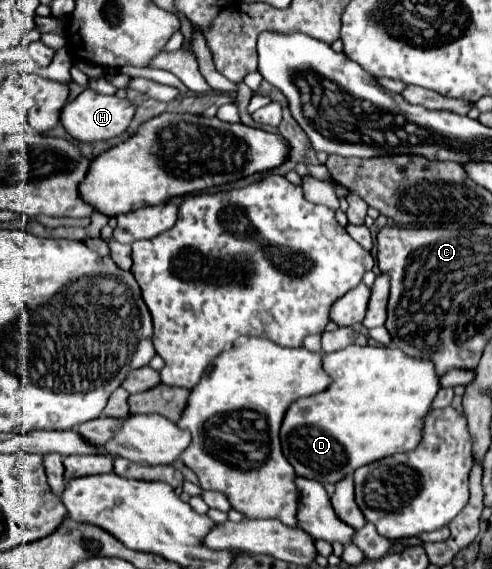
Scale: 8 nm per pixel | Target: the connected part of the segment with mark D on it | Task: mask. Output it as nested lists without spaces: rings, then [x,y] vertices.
[[[348,346],[324,356],[324,370],[332,376],[332,384],[314,396],[306,396],[290,404],[286,410],[280,440],[286,460],[298,476],[336,484],[344,476],[354,474],[362,464],[376,462],[396,452],[410,452],[422,442],[424,418],[432,410],[432,398],[440,390],[438,374],[430,360],[404,356],[400,348],[386,346]]]

